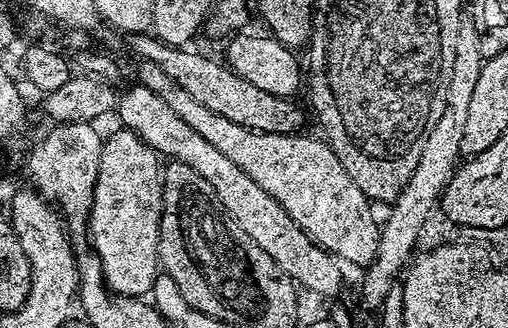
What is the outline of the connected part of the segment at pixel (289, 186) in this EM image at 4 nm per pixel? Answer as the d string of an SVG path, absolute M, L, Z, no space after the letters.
M138 60L136 64L139 84L159 95L159 99L163 99L163 103L167 103L167 107L187 123L187 127L195 127L211 147L223 151L235 167L251 175L251 179L255 179L267 195L281 204L283 211L299 223L316 245L342 262L350 261L360 267L372 263L380 241L379 221L369 210L369 198L355 187L351 175L343 171L343 163L339 163L335 151L331 151L324 140L316 141L313 137L292 133L259 133L255 129L244 129L242 125L231 123L231 119L223 119L223 115L215 115L215 111L207 111L203 103L191 99L191 95L187 95L187 91L183 91L183 87L179 87L157 63Z

